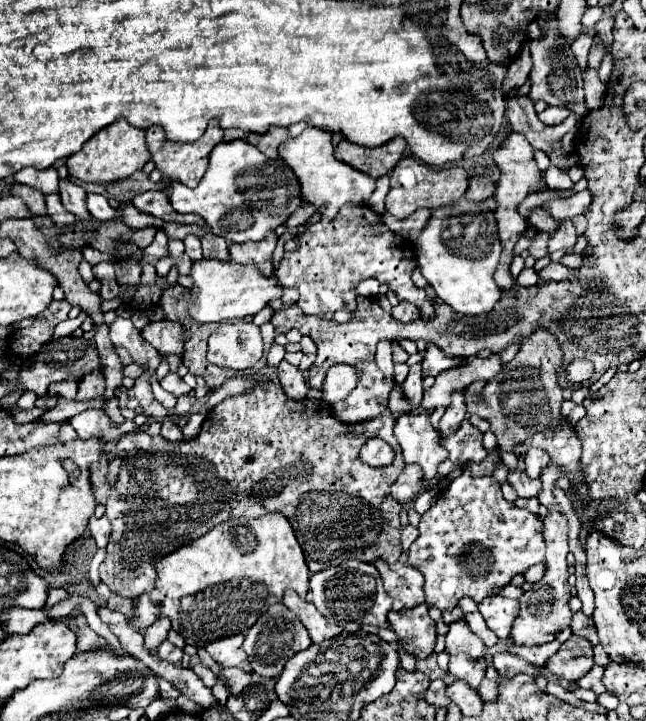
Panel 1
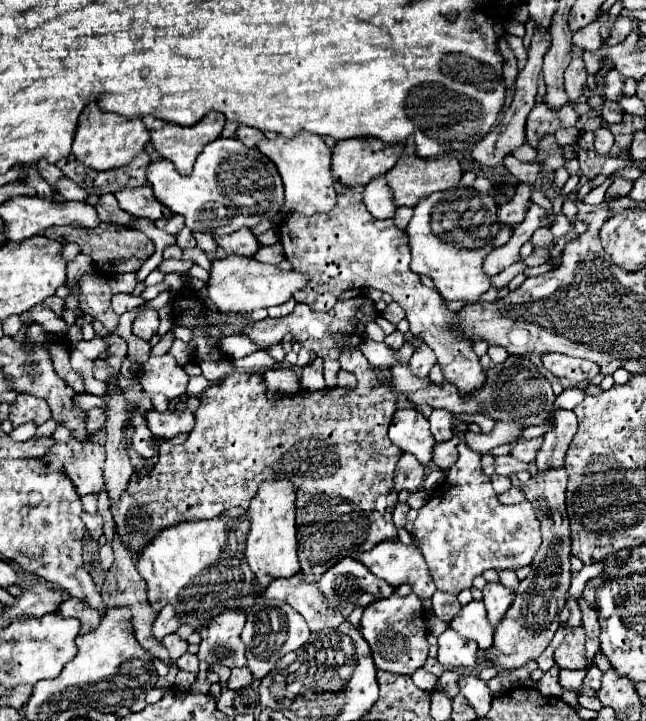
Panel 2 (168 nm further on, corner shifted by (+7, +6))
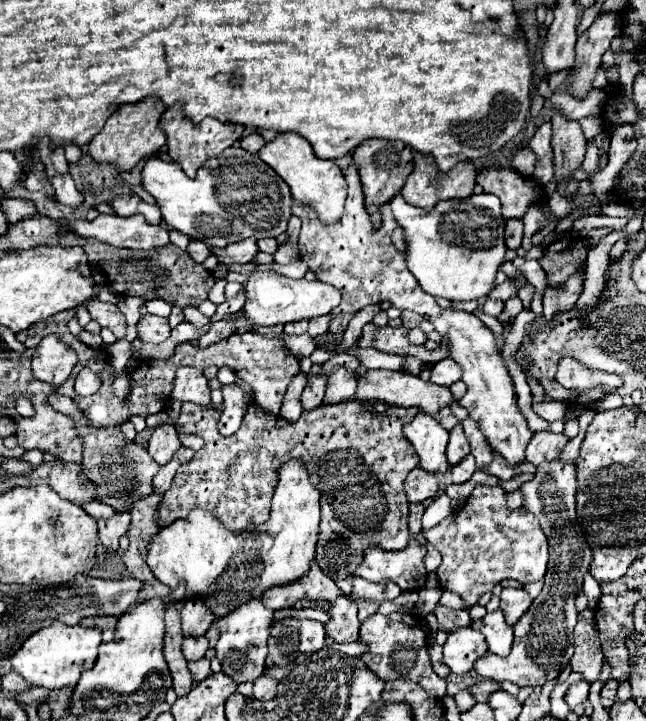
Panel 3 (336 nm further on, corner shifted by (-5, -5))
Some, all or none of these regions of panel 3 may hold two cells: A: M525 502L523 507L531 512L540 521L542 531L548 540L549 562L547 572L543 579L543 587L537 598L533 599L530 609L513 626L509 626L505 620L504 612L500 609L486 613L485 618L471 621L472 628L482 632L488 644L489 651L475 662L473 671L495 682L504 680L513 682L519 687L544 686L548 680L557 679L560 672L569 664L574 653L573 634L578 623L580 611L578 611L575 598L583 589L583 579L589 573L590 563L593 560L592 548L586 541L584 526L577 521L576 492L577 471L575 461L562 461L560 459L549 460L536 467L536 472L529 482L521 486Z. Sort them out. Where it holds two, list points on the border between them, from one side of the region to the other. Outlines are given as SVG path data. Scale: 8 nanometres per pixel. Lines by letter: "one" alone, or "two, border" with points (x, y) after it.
A: two, border (513, 626), (512, 643), (507, 654), (500, 656), (488, 651)

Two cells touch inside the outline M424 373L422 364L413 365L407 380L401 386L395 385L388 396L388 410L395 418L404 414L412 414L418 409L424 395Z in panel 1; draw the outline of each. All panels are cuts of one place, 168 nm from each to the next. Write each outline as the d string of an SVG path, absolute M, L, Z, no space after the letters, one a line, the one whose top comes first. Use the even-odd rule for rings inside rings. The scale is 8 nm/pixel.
M422 364L410 367L407 380L405 380L400 387L407 401L411 403L412 408L417 410L425 392Z
M395 385L395 387L392 388L392 391L389 392L388 410L393 413L395 418L401 417L401 415L407 413L412 414L416 411L416 409L412 408L411 403L407 401L399 385Z

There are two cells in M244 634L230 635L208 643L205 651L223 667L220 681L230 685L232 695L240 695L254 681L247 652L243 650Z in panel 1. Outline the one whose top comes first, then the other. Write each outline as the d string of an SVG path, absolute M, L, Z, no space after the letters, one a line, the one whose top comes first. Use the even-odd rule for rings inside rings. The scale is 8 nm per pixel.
M244 634L230 635L208 643L205 651L223 668L239 668L252 672L247 652L243 650Z
M223 668L220 681L230 685L230 693L232 695L240 695L243 690L254 681L252 672L247 672L239 668Z

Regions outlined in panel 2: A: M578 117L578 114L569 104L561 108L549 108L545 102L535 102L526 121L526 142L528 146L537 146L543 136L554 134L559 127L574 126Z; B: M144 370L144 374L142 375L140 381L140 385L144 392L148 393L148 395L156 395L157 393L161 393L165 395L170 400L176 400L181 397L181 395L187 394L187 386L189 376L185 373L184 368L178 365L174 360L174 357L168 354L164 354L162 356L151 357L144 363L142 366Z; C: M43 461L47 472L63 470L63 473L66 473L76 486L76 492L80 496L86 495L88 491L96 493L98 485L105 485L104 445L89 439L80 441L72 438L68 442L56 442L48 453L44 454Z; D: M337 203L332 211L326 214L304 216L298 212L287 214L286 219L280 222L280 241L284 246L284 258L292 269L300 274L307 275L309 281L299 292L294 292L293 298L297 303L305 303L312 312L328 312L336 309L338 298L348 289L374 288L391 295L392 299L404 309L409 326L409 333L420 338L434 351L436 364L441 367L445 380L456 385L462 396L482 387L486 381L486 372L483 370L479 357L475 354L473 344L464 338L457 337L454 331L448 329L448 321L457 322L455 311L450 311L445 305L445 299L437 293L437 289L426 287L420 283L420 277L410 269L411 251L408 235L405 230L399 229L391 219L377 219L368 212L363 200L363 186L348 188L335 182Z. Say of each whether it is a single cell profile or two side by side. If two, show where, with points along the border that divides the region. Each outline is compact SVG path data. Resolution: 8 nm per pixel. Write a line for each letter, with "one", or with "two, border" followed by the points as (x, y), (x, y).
A: one
B: one
C: one
D: one

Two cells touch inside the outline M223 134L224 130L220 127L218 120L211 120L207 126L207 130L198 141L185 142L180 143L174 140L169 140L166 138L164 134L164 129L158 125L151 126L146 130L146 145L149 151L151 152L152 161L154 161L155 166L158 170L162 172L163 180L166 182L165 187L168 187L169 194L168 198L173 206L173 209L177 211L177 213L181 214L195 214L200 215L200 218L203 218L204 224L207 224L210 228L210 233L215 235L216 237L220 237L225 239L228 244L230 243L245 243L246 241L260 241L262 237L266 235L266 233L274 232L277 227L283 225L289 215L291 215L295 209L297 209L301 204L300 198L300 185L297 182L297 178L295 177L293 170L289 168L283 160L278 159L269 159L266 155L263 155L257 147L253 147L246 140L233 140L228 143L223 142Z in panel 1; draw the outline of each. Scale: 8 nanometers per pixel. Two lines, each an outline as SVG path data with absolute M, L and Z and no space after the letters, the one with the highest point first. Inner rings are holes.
M211 120L207 130L198 141L180 143L169 140L164 134L164 129L158 125L146 130L146 145L151 152L152 161L158 170L162 172L163 180L174 180L189 188L195 188L205 174L209 163L209 155L218 143L223 142L224 130L218 120Z
M244 139L218 143L211 151L207 170L195 188L186 187L174 180L168 180L165 187L169 189L168 198L177 213L200 215L204 224L209 226L210 233L225 239L228 244L260 241L266 233L274 232L283 225L302 204L300 185L293 170L280 158L269 159Z

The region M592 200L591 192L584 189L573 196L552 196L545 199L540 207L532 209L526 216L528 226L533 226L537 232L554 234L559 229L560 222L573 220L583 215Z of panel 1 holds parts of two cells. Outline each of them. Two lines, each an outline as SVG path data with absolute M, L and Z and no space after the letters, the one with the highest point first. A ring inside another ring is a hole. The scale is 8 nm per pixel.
M584 189L573 196L564 197L560 195L549 197L540 206L542 209L547 210L548 215L551 215L552 219L556 219L556 222L563 222L566 219L573 220L574 217L583 215L591 200L591 192L588 189Z
M537 207L529 211L526 216L528 226L533 226L537 229L537 232L544 231L544 233L554 234L559 229L560 222L556 222L556 219L552 219L551 215L548 215L547 210L542 207Z

